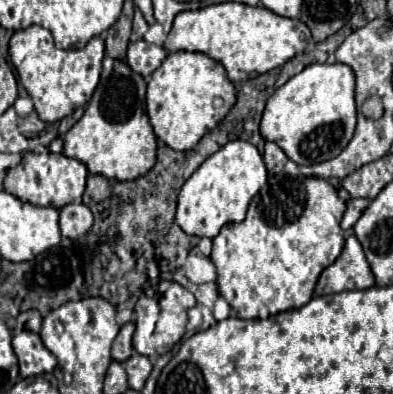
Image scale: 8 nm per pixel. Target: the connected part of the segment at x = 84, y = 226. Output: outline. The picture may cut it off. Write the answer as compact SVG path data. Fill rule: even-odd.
M74 202L60 208L60 232L66 238L78 238L90 230L92 212L86 204Z

